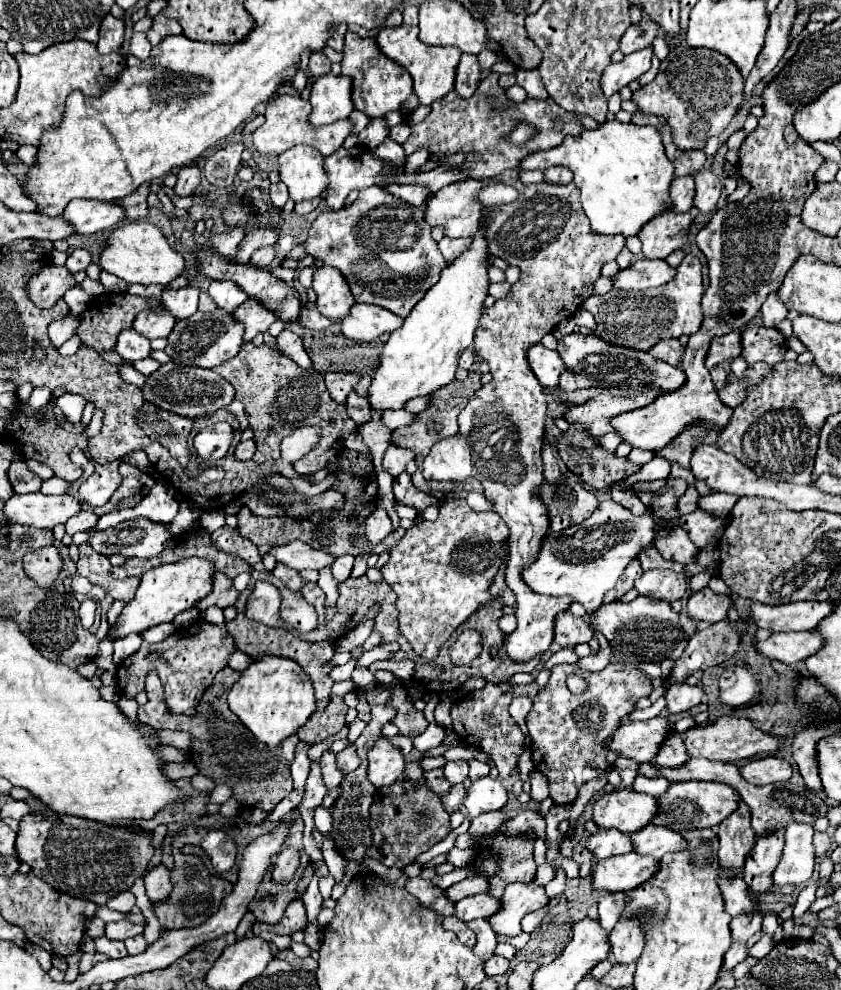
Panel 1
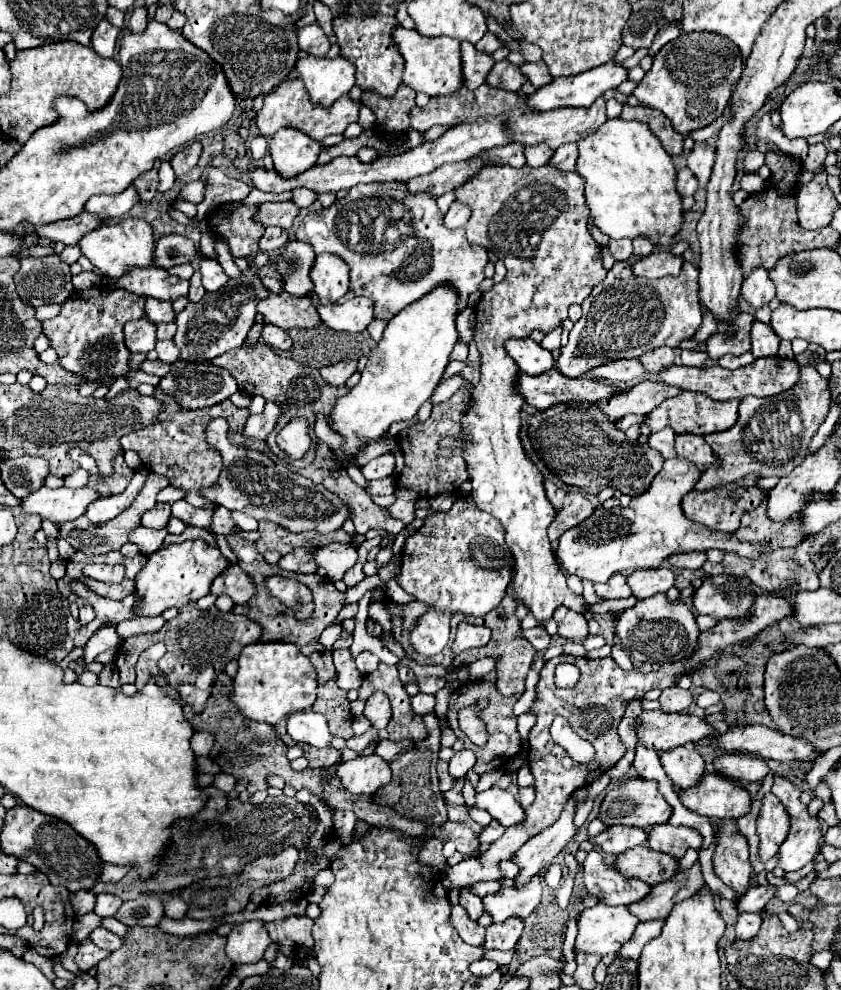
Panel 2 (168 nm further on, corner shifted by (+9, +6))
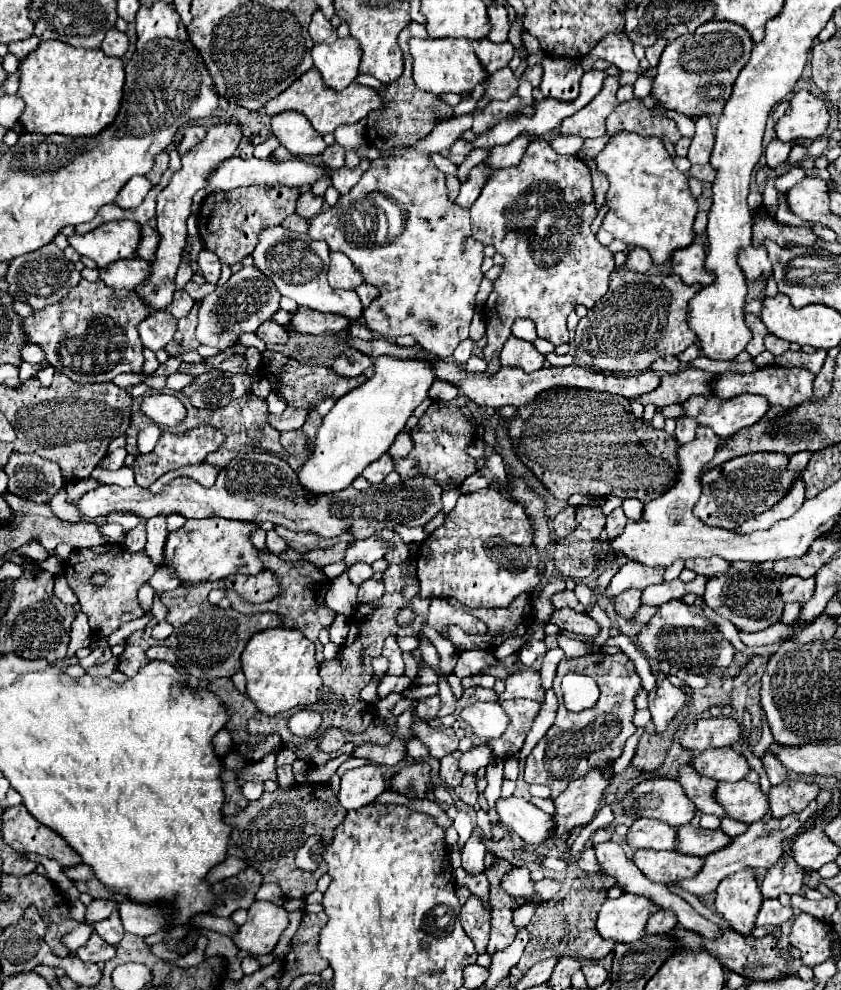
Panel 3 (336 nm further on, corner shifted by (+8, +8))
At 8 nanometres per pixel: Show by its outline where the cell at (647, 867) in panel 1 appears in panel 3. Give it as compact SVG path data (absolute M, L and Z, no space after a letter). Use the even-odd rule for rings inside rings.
M637 850L633 862L649 880L669 884L697 876L697 870L701 870L705 860L697 856L685 856L681 852Z

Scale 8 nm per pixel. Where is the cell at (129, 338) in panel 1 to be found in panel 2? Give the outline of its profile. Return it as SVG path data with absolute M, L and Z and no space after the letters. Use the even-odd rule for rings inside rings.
M144 318L124 324L124 344L132 354L150 352L156 344L156 326Z

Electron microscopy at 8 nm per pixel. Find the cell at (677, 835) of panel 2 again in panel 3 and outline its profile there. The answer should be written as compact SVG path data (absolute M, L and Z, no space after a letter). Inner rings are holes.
M685 824L683 828L679 828L679 834L677 834L677 852L693 854L693 856L707 856L711 852L723 850L725 846L729 846L731 840L733 838L727 836L721 828L705 830L699 826Z

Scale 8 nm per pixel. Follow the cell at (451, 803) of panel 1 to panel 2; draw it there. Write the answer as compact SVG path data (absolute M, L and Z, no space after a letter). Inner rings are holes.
M456 780L454 782L454 788L444 792L444 798L448 804L464 804L464 798L462 798L462 786L464 786L464 780Z

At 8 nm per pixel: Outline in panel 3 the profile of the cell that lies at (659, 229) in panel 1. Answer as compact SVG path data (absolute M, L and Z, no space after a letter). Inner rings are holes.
M633 248L633 250L629 252L629 256L627 256L627 270L645 274L651 266L653 266L653 262L651 262L651 256L649 256L647 250L643 250L643 248Z

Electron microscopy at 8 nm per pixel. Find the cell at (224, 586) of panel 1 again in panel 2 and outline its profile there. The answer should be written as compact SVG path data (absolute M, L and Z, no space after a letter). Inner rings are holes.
M234 564L232 568L228 568L228 572L222 572L220 576L216 576L210 592L214 596L230 596L236 604L246 604L250 600L250 596L254 594L254 584L248 578L248 574L244 574L240 570L238 564Z

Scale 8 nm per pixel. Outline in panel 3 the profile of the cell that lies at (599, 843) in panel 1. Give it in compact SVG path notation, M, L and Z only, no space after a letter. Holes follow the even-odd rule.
M641 818L629 828L627 842L633 848L677 850L677 828L659 820Z

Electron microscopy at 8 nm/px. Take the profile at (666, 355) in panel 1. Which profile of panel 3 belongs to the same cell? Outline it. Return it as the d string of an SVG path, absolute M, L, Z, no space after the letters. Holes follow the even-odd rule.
M665 356L665 358L655 360L651 370L659 372L659 374L675 374L679 370L679 366L681 366L681 362L677 360L677 356Z

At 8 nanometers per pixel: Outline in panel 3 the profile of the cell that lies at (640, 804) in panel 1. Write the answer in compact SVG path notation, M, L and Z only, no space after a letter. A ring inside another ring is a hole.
M671 778L643 780L627 792L623 806L631 816L657 818L669 826L689 824L697 812L685 790L681 790L681 784Z

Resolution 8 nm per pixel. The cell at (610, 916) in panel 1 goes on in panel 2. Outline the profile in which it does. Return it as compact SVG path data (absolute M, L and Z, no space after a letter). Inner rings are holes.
M596 850L588 852L582 864L582 872L588 894L596 896L602 904L608 906L632 904L642 900L650 892L650 886L646 882L620 876L614 866L606 864L602 860L602 854Z

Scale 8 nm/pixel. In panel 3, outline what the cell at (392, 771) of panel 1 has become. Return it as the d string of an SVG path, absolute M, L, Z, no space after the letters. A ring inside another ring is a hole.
M375 764L347 770L339 784L337 802L345 810L355 810L371 804L385 790L385 780L381 768Z

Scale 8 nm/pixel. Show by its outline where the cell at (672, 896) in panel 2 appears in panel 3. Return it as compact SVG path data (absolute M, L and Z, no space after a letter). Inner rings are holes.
M813 800L805 806L805 810L797 812L797 814L787 814L785 818L769 818L769 820L759 820L759 822L749 824L745 834L735 836L727 848L705 856L705 864L703 864L701 872L695 878L679 882L679 886L689 890L691 894L695 894L697 898L705 898L717 890L717 886L723 878L727 878L743 868L771 868L771 866L775 866L779 856L783 854L783 848L781 848L783 840L793 836L799 830L799 826L803 826L807 822L807 818L813 816L815 812L817 812L817 802Z

